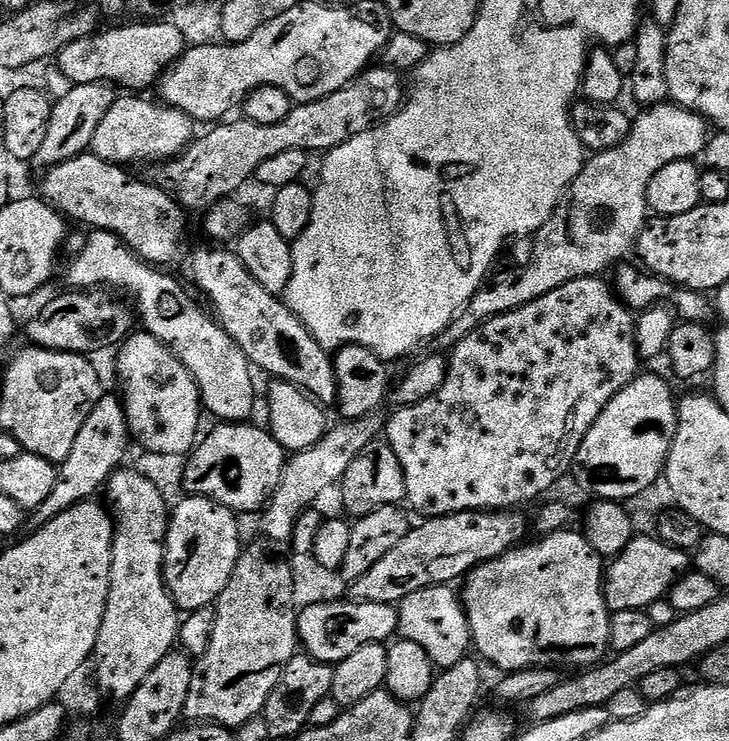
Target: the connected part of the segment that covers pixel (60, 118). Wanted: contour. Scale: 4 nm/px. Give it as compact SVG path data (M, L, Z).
M78 84L67 89L69 92L59 101L53 103L50 114L50 126L46 126L46 139L42 142L34 161L40 170L57 168L75 156L85 155L91 149L94 130L98 130L98 122L114 106L118 92L111 84Z

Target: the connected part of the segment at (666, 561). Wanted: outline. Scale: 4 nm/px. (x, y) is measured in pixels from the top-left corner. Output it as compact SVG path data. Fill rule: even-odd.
M637 535L607 565L606 591L608 606L613 612L622 610L648 609L650 605L665 599L671 593L672 585L689 571L690 556L687 551L665 544L655 535Z

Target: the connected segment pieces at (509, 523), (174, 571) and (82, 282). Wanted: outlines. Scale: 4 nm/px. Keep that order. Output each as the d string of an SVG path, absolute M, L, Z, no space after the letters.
M516 510L498 512L459 512L449 516L434 516L425 519L424 524L409 527L406 538L389 550L382 559L362 578L351 581L351 599L362 604L399 605L410 594L435 584L451 585L467 577L472 569L488 560L498 558L517 547L530 532L530 524L520 517Z
M188 496L173 507L164 543L164 584L181 613L211 608L226 590L240 560L240 524L231 508L205 496Z
M95 230L87 233L84 245L76 252L76 257L68 264L68 280L73 289L76 290L96 290L101 286L111 286L113 289L125 288L128 292L136 295L135 311L138 313L138 320L142 323L143 331L149 332L154 338L158 338L165 346L173 352L190 370L190 374L196 379L196 385L200 391L200 402L205 409L208 408L220 422L248 422L253 419L252 411L256 408L256 380L252 363L242 354L238 342L226 334L226 330L220 321L208 316L200 309L200 304L191 296L184 292L184 288L172 276L167 276L167 271L153 266L146 260L140 259L135 252L126 244L122 244L118 237L109 232L97 232Z

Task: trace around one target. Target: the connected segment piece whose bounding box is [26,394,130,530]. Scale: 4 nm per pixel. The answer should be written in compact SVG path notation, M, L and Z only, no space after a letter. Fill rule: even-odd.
M101 395L100 400L90 410L90 418L82 422L82 430L78 430L78 438L74 438L74 447L66 458L59 461L54 494L42 502L42 506L31 509L26 524L29 529L44 528L46 522L58 518L58 514L66 514L74 506L83 504L84 501L93 499L96 491L107 485L109 478L125 463L130 445L128 419L124 409L123 399L119 395Z

